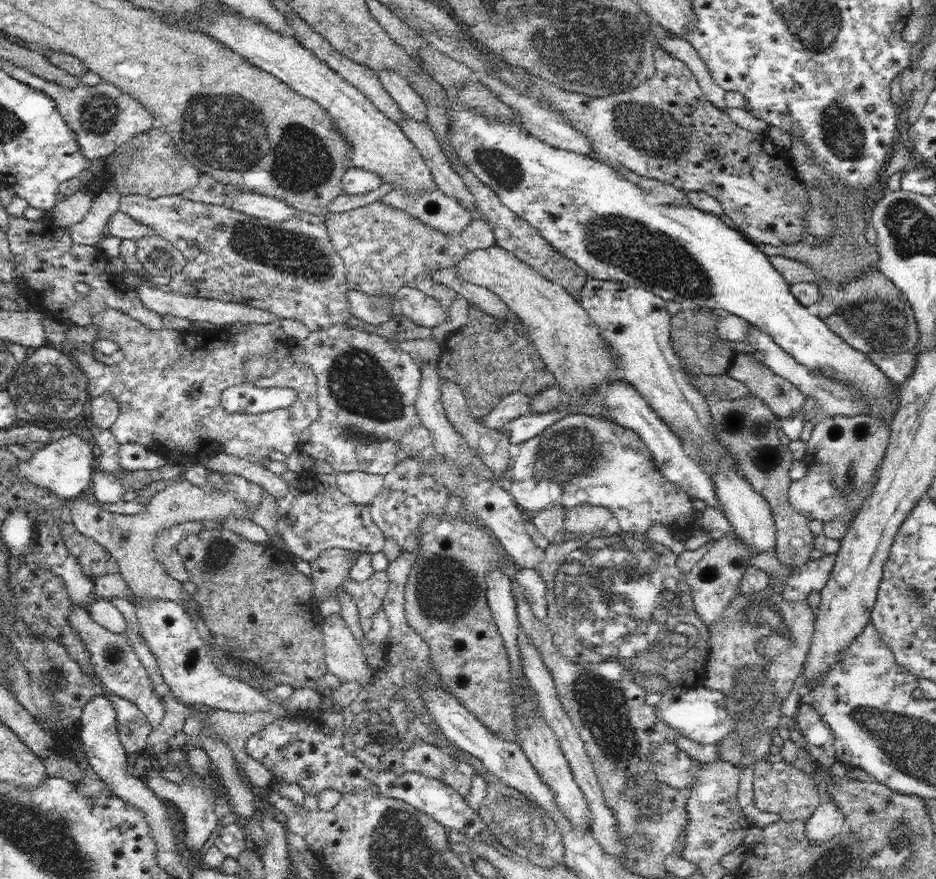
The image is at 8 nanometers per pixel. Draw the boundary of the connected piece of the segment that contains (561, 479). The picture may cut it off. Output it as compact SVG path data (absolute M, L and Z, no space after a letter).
M570 413L568 416L562 418L558 422L551 424L548 428L545 428L542 433L529 438L524 442L522 448L519 451L517 457L512 459L511 464L511 480L509 493L512 495L514 502L519 506L521 510L532 511L534 513L540 512L548 508L548 506L554 506L560 504L566 508L572 508L582 504L594 505L599 507L609 508L613 512L613 516L618 519L620 530L626 533L639 533L641 536L646 536L646 529L654 524L663 524L668 527L674 535L680 533L682 525L680 525L680 519L684 516L690 516L695 509L699 508L697 503L698 499L695 496L684 492L680 486L674 483L668 482L668 479L655 467L655 461L653 460L650 449L644 444L644 441L640 438L640 435L631 428L620 426L617 421L612 419L602 419L602 417L596 417L595 415L585 415L582 413Z

